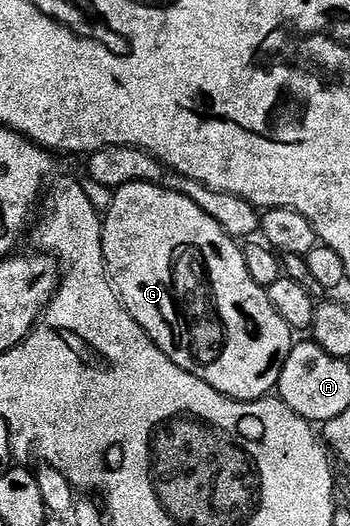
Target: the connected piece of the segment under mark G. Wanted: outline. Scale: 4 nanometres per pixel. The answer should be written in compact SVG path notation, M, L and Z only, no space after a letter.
M132 182L112 193L113 203L101 223L105 268L117 297L139 328L183 372L199 376L215 392L237 402L270 397L295 344L295 331L275 312L268 289L251 280L244 249L199 204L167 188Z

